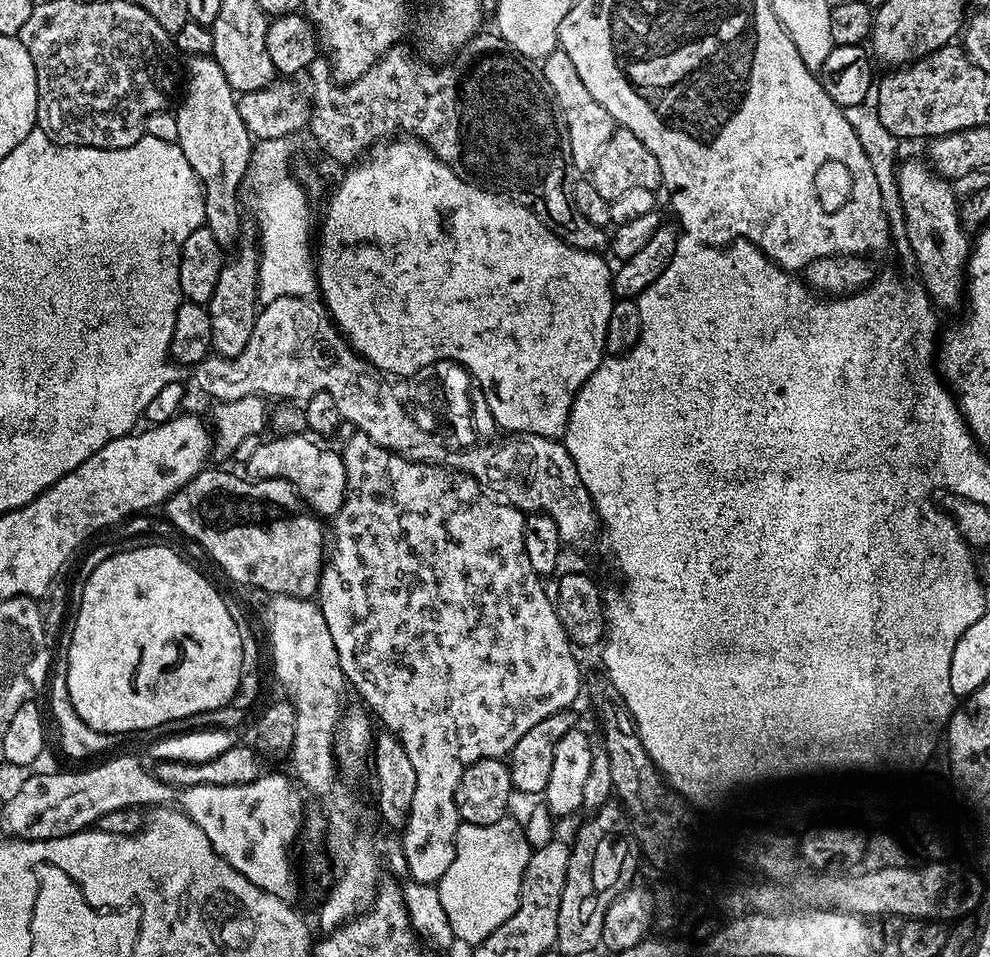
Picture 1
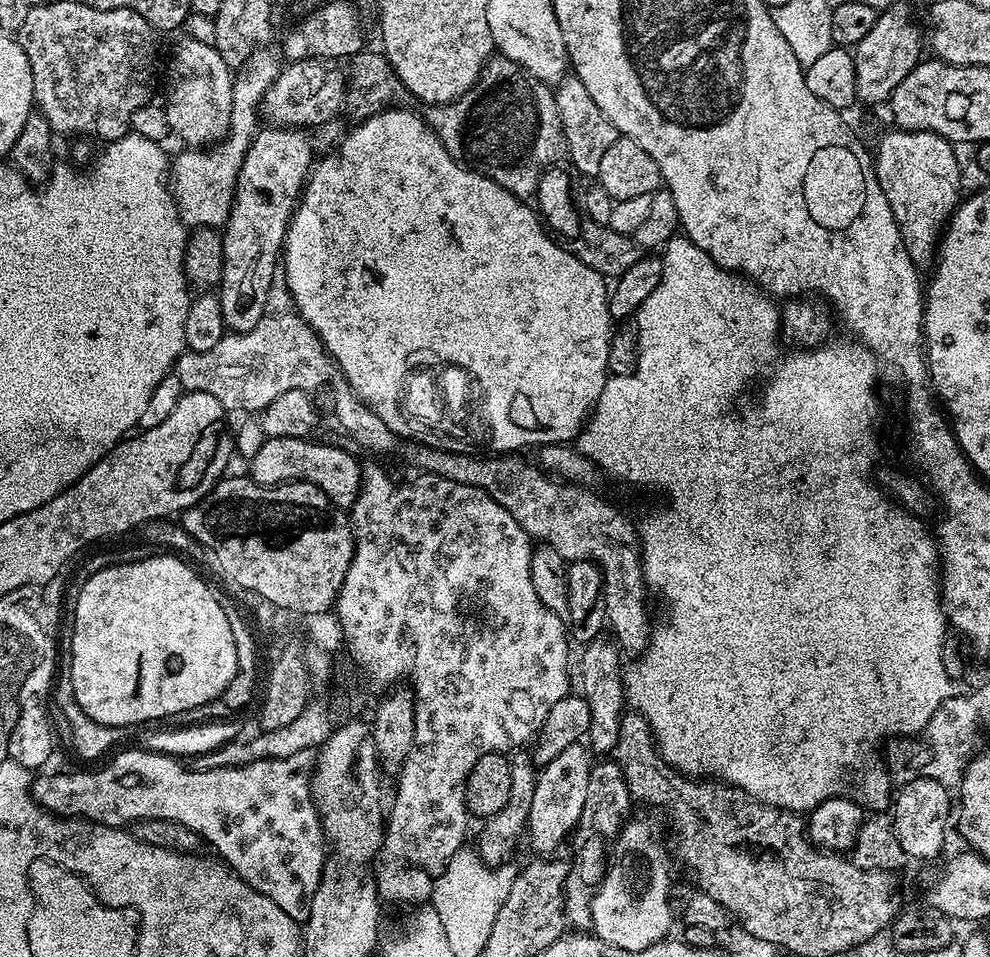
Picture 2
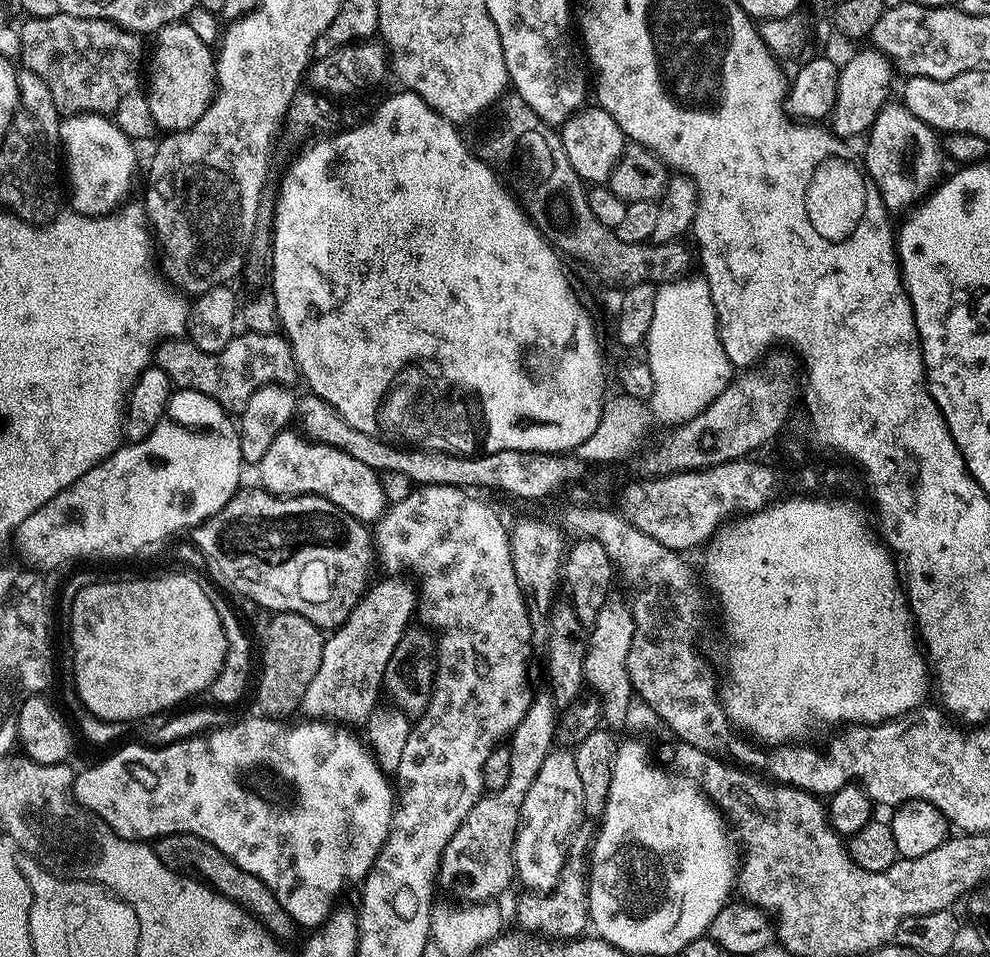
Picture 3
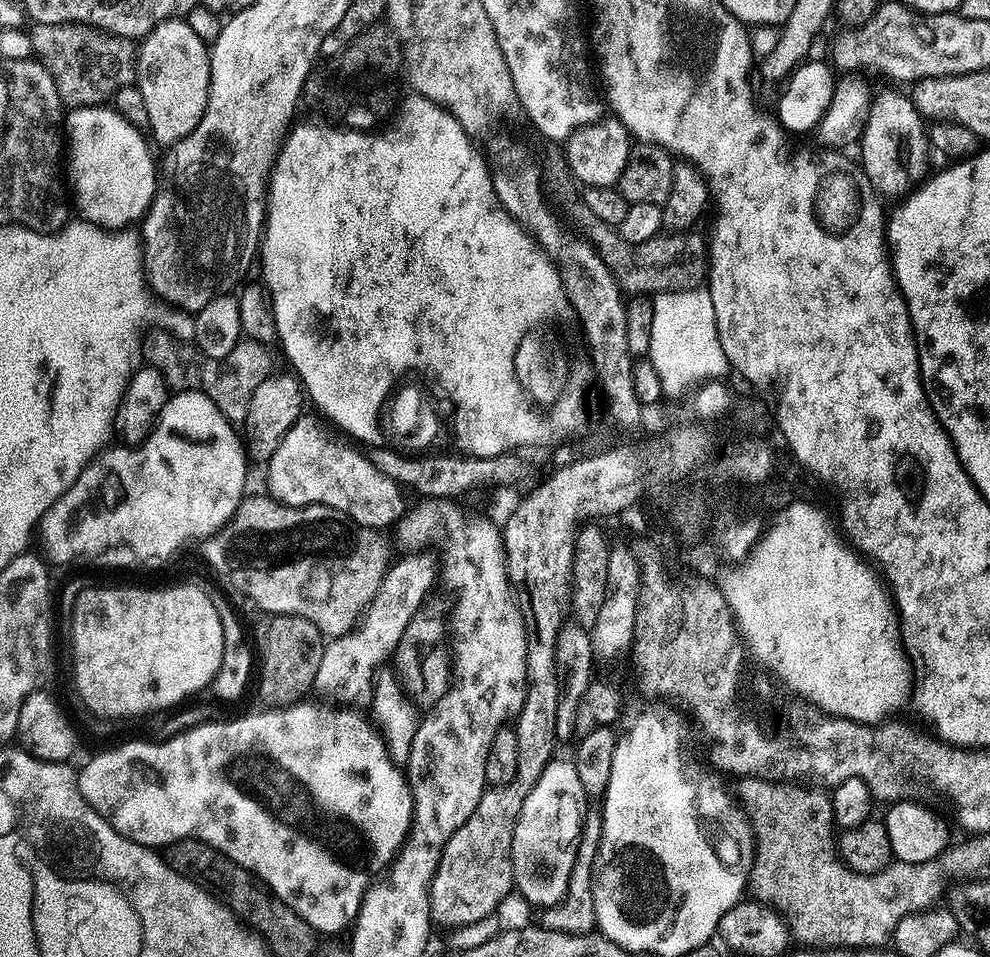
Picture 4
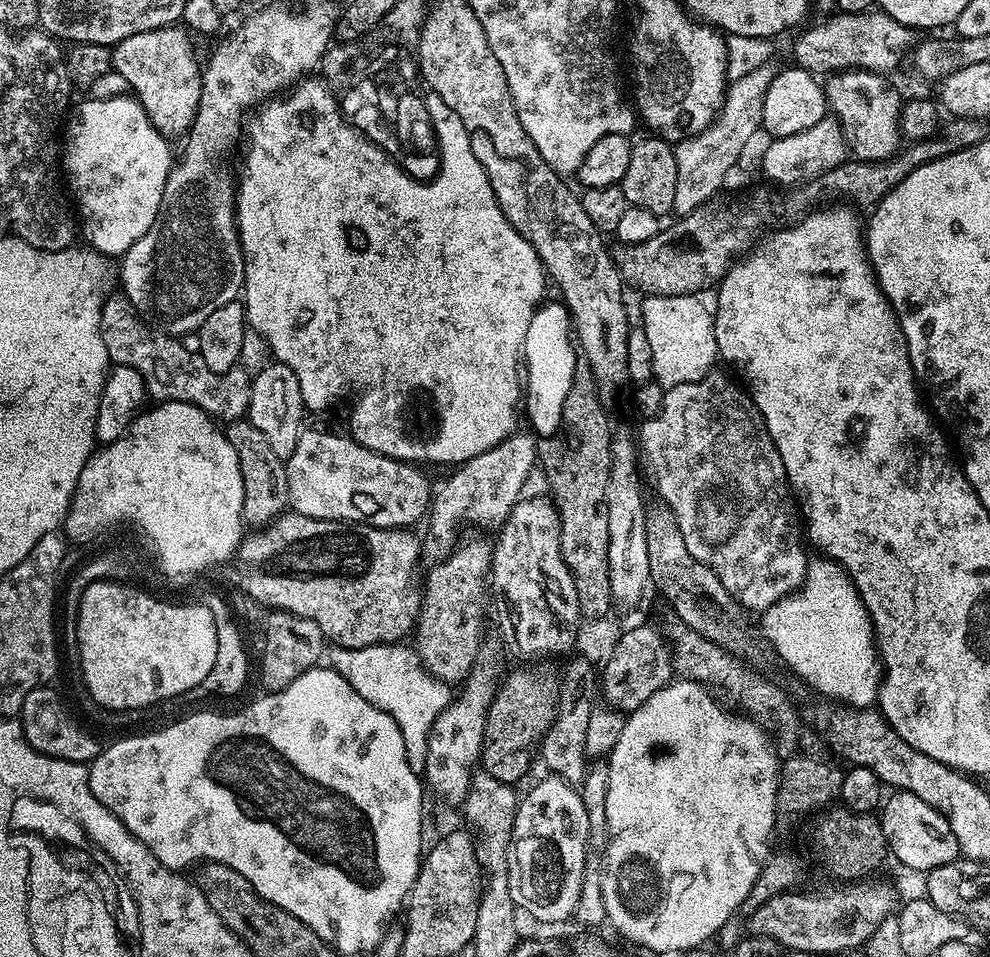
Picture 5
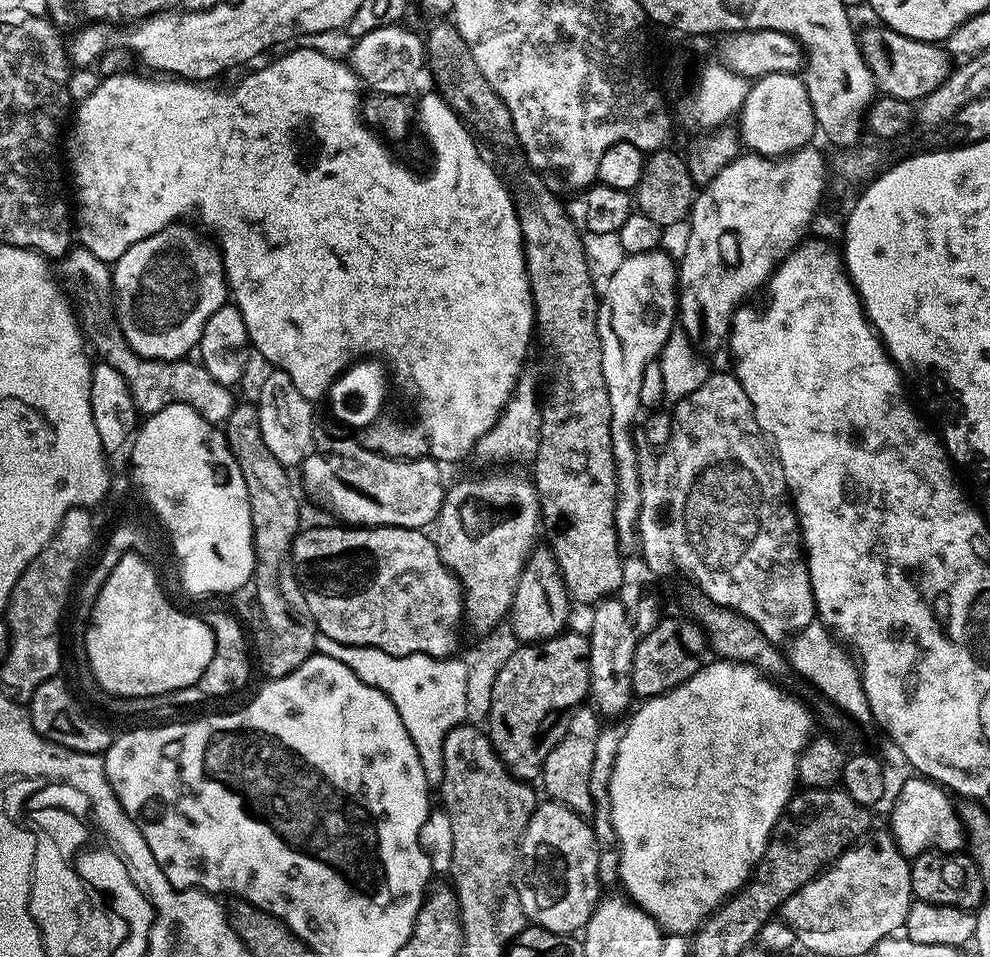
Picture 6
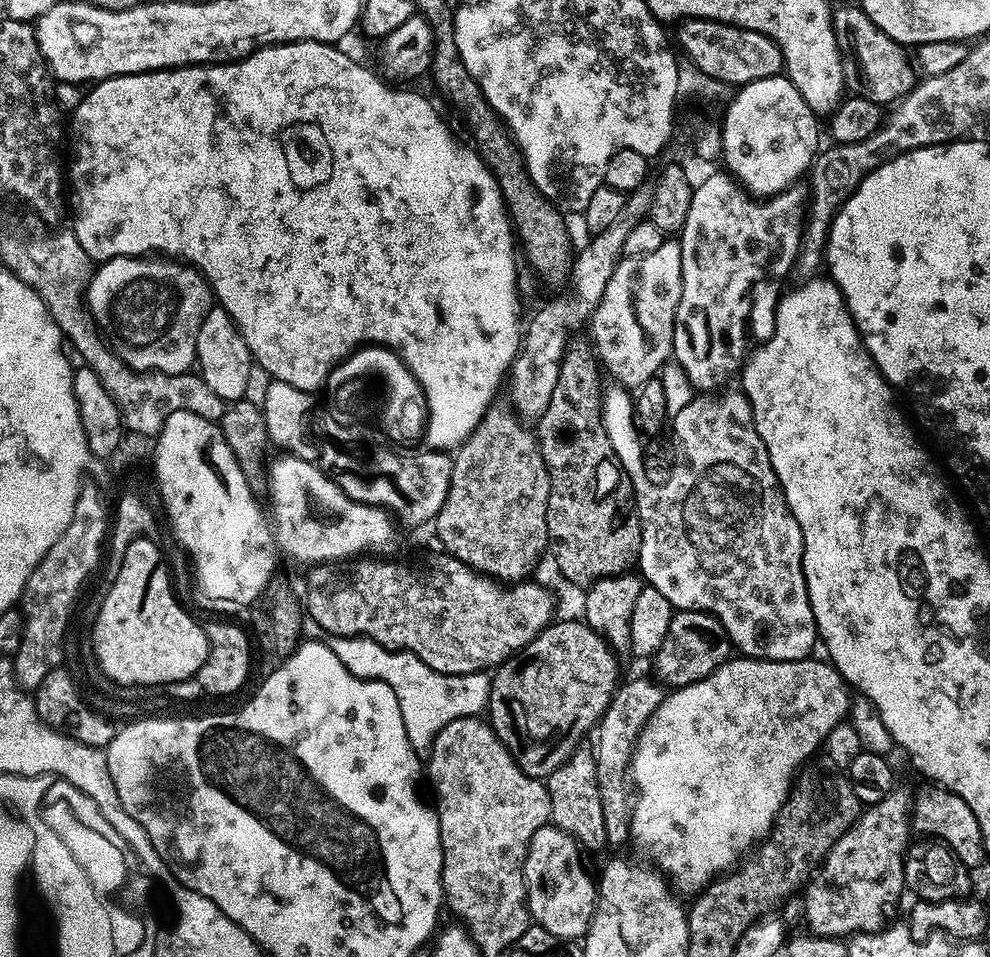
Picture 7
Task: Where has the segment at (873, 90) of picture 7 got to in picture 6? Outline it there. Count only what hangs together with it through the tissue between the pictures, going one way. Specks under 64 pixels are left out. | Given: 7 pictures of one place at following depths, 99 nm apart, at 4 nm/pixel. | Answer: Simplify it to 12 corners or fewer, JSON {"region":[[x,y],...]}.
{"region":[[892,28],[861,31],[883,95],[919,102],[953,61],[939,43]]}

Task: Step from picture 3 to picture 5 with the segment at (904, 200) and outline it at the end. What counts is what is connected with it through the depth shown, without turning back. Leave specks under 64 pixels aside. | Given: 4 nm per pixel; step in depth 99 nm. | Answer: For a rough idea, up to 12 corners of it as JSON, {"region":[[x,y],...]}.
{"region":[[879,72],[827,77],[849,153],[898,151],[902,96]]}

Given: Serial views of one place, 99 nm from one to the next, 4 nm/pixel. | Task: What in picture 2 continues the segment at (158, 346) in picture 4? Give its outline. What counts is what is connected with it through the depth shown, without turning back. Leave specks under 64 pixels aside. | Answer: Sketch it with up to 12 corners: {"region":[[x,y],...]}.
{"region":[[295,311],[185,350],[185,392],[256,414],[338,369]]}

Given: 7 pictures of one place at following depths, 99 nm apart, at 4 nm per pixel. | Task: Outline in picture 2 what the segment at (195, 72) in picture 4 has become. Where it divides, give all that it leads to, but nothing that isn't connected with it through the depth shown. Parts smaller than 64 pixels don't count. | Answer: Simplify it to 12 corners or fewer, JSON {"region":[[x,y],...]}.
{"region":[[183,37],[165,109],[187,147],[228,136],[234,74]]}

